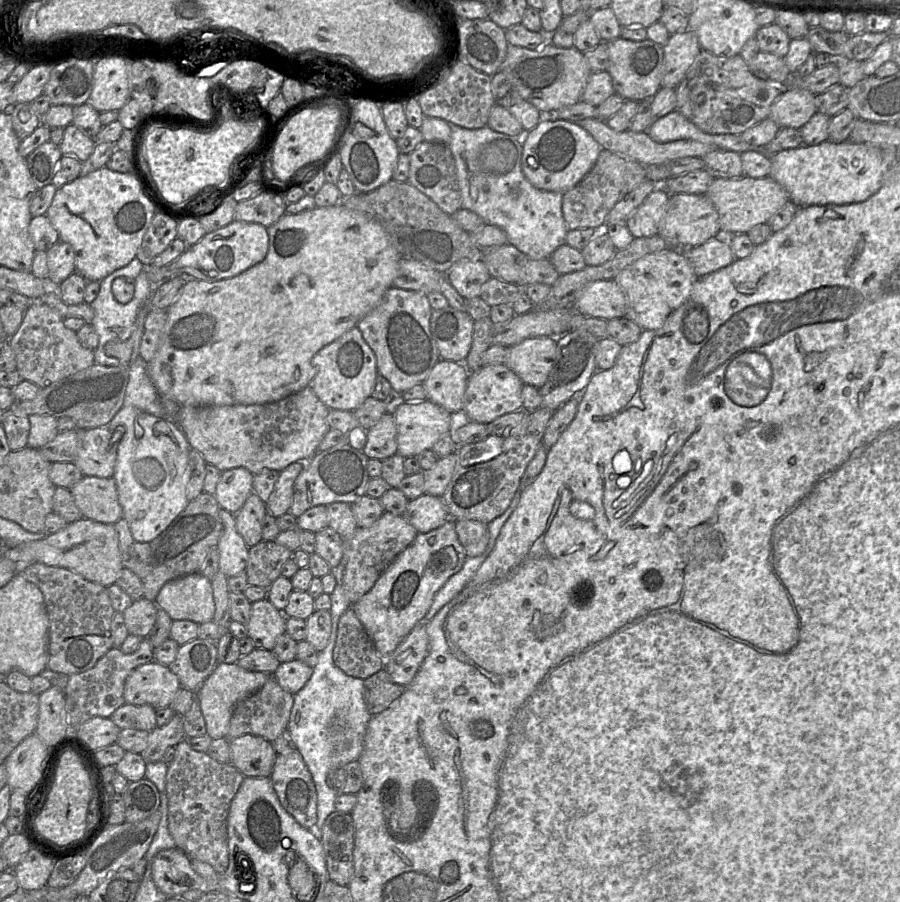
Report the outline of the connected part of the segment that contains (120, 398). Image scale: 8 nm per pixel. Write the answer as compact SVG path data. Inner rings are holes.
M150 302L138 311L135 326L129 339L126 341L113 340L106 343L107 356L117 358L120 363L119 366L108 367L94 363L84 370L42 388L32 400L15 402L8 410L18 416L38 414L50 415L56 419L70 417L78 429L107 426L124 405L129 368L140 355L140 342L144 331L145 318L149 310Z

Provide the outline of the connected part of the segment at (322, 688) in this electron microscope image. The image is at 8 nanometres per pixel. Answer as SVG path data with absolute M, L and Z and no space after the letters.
M342 558L339 565L331 570L336 586L330 594L332 619L330 639L327 646L318 653L318 661L313 667L310 679L301 690L294 694L293 707L287 724L287 731L301 754L315 785L316 825L319 829L322 829L325 819L336 811L335 799L338 794L327 785L327 775L360 758L371 719L364 699L364 680L346 675L333 662L338 622L341 615L351 607L343 589L344 568L345 562Z

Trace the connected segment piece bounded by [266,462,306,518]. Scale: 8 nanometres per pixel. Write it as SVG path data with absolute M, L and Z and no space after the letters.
M294 462L279 472L274 489L266 502L266 509L275 518L289 512L293 492L294 482L304 468L306 462Z

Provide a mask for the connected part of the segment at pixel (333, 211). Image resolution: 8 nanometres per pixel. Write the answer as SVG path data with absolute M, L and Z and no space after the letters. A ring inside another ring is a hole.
M336 204L329 207L315 207L311 210L302 211L297 214L284 214L281 216L277 222L272 224L271 226L267 227L267 233L269 237L269 246L268 252L265 259L252 266L251 268L247 269L246 271L242 272L241 274L232 277L226 278L215 282L207 282L204 280L199 279L187 279L184 286L182 287L181 291L179 292L177 298L174 302L170 305L167 309L168 317L166 324L164 326L162 338L160 341L159 348L153 357L153 359L147 363L146 370L149 378L151 379L152 383L154 384L155 388L157 389L158 393L162 396L173 400L177 404L181 406L227 406L227 405L254 405L254 404L267 404L279 401L284 399L308 386L311 385L313 378L316 375L316 369L312 364L313 356L323 347L332 343L337 338L342 336L345 332L356 327L358 322L364 318L369 312L371 312L382 300L385 292L393 286L393 281L397 276L397 271L399 268L399 262L402 258L402 255L397 250L397 248L393 245L392 239L381 225L379 221L375 218L369 216L366 213L349 209L342 204Z

